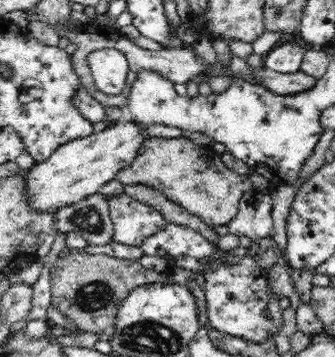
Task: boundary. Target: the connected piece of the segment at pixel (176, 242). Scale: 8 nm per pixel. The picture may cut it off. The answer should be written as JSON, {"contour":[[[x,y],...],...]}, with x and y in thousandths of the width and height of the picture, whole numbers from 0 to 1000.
{"contour":[[[499,622],[496,633],[460,661],[445,661],[421,697],[436,717],[525,723],[570,717],[600,734],[639,714],[639,683],[594,650],[561,636]]]}

